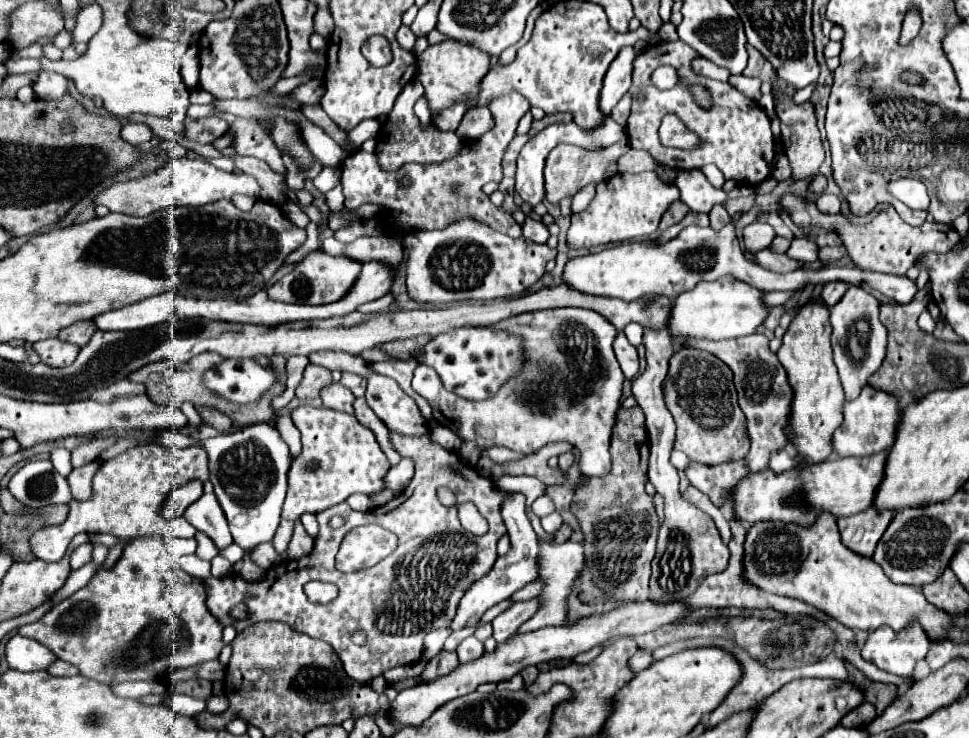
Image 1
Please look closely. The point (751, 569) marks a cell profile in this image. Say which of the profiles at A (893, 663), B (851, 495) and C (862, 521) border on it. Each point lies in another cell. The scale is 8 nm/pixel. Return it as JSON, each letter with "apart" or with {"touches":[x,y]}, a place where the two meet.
{"A":{"touches":[903,628]},"B":{"touches":[794,523]},"C":{"touches":[847,546]}}

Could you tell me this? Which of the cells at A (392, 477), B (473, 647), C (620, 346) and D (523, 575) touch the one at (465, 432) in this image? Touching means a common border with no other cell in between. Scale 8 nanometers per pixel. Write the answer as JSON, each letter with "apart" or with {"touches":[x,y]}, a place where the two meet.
{"A":"apart","B":"apart","C":{"touches":[616,357]},"D":"apart"}

